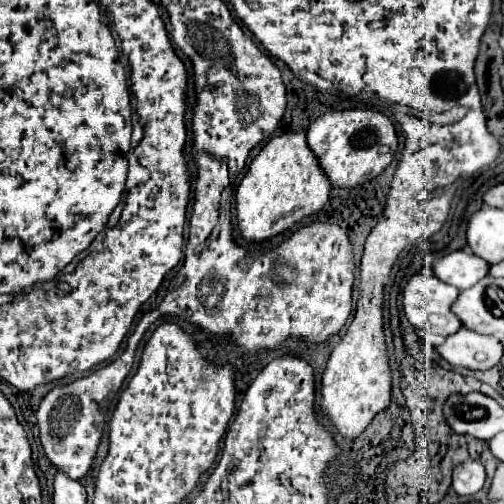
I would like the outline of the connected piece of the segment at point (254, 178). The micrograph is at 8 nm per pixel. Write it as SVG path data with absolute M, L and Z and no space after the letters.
M286 130L262 146L236 190L238 228L252 242L282 234L292 224L318 212L326 204L330 190L330 178L326 178L326 172L310 150L304 130Z

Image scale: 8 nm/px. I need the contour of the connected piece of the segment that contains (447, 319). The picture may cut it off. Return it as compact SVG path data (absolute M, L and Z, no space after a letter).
M424 268L416 276L412 276L404 288L404 312L414 328L430 330L430 332L446 338L462 326L458 316L452 312L452 304L456 298L458 298L458 290L454 286L438 282L432 268Z

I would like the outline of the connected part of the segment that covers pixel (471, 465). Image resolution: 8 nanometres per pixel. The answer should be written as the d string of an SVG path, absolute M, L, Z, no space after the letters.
M466 460L458 466L454 466L452 490L458 496L472 496L484 486L484 480L486 480L486 470L484 470L482 462Z

